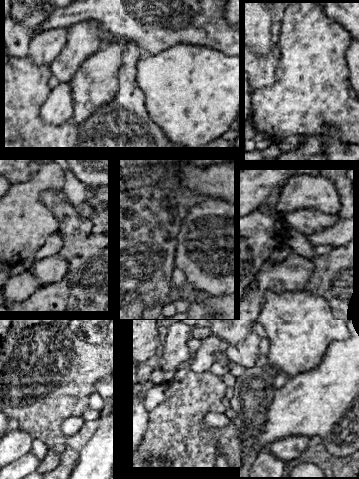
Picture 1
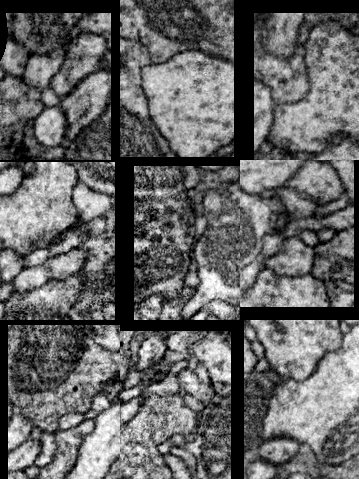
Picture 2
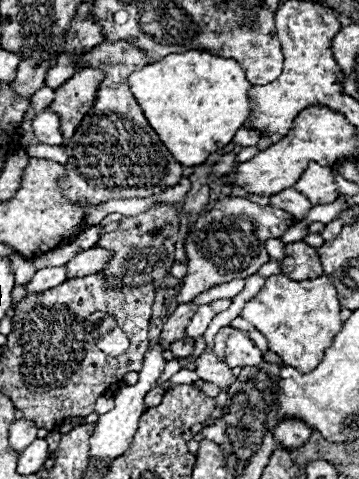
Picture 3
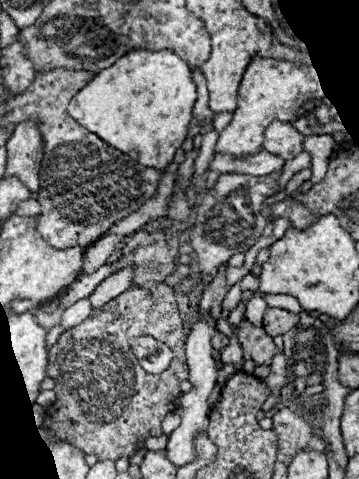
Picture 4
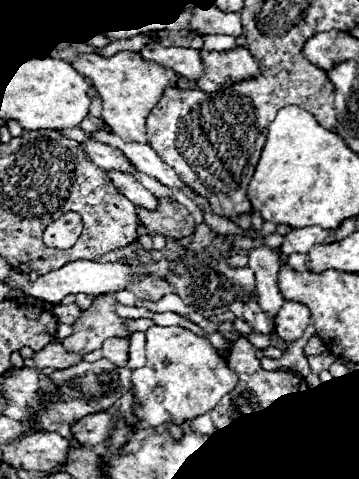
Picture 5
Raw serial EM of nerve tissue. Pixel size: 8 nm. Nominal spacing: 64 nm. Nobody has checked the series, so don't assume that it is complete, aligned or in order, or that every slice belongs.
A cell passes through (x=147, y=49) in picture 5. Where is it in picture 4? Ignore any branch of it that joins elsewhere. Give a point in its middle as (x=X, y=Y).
(x=10, y=192)

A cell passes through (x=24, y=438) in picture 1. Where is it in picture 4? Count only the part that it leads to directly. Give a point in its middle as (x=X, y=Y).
(x=101, y=475)

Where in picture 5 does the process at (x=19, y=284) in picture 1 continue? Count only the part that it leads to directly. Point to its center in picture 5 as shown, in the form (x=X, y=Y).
(x=102, y=156)

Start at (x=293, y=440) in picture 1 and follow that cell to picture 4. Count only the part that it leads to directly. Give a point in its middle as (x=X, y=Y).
(x=354, y=369)

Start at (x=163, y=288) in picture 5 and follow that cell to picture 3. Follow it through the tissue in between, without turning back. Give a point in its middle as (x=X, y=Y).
(x=174, y=330)

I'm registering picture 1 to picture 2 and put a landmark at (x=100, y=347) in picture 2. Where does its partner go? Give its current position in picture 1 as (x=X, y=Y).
(x=93, y=348)

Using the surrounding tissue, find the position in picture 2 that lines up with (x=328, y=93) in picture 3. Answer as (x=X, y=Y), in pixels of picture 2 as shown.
(x=353, y=117)

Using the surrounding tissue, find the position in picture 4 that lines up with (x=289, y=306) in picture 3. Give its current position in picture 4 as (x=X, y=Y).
(x=306, y=261)

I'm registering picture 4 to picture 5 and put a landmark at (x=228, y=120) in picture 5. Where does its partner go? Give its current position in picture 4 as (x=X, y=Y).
(x=71, y=171)

